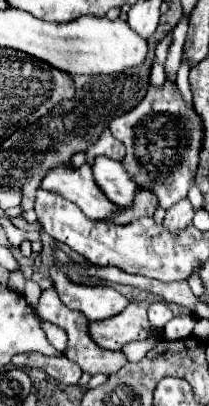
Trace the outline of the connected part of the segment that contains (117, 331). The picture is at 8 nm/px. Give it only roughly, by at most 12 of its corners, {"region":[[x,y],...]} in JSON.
{"region":[[129,303],[115,317],[91,323],[97,345],[121,351],[131,341],[163,335],[145,307]]}

